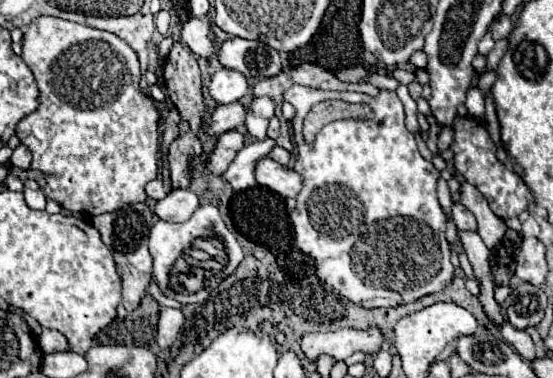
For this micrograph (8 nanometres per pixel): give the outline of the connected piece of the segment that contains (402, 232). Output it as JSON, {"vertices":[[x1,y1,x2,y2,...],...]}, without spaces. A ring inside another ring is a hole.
{"vertices":[[294,85,284,93,284,101,292,103,292,107,296,109,296,115,292,119,292,127,294,127,294,141,296,141,296,149,298,149,298,157,294,163,294,171,302,175,302,191,296,197,296,209,290,213,290,221,294,225,294,243,298,245,298,249,306,255,310,255,314,259,314,269,316,269,316,277,330,285,334,291,338,291,342,297,350,299,352,303,366,307,366,309,374,309,374,307,398,307,404,303,414,303,424,295,442,291,454,275,454,267,450,263,450,245,444,239,444,229,446,229,446,215,442,213,442,207,438,203,436,197,436,183,440,179,440,171,426,161,420,151,418,145,414,141,414,135,408,131,408,127,404,127,404,105,400,103,396,91,386,91,380,89,380,93,376,97,364,95,364,93,350,93,350,91,320,91,320,89,312,89,312,87,302,87,302,85],[326,99,342,99,346,103,366,103,372,109,372,117,370,119,340,119,336,123,328,123,326,127,320,129,320,133,316,135,316,143,312,147,308,147,302,141,302,121,306,117,306,113,320,101]]}

